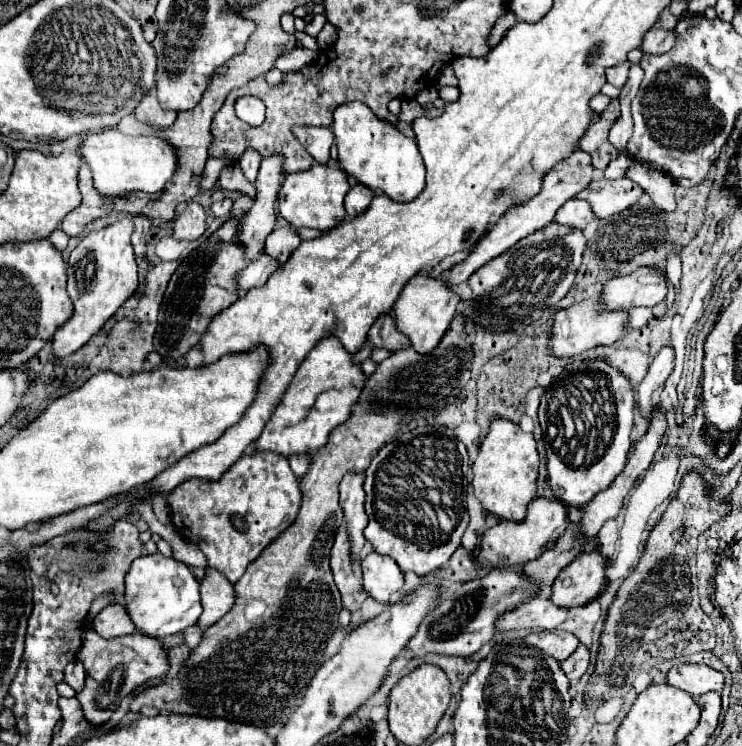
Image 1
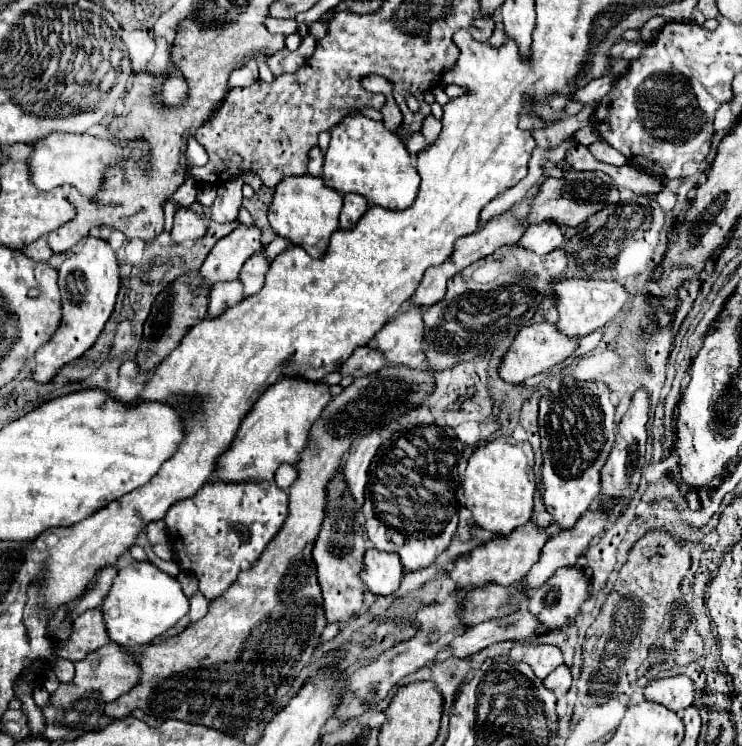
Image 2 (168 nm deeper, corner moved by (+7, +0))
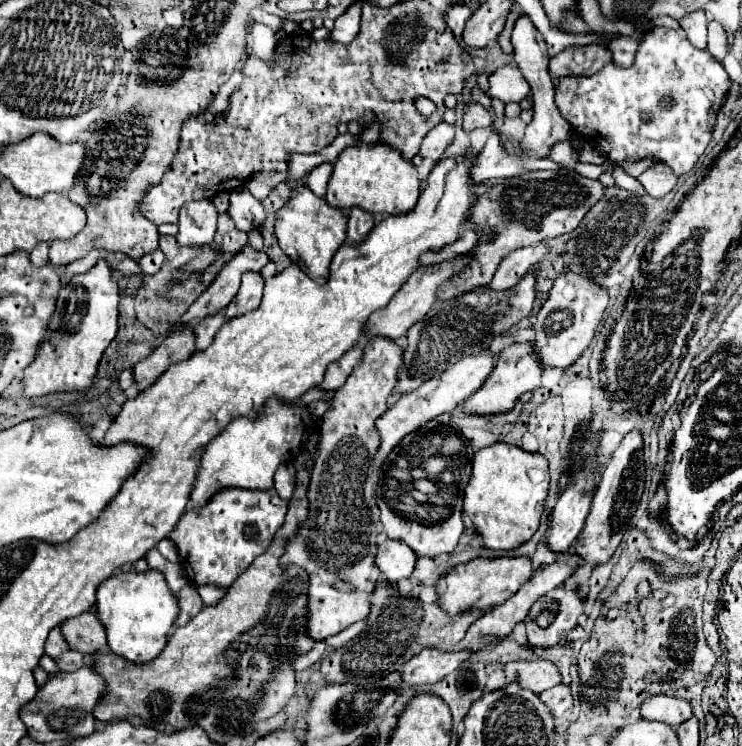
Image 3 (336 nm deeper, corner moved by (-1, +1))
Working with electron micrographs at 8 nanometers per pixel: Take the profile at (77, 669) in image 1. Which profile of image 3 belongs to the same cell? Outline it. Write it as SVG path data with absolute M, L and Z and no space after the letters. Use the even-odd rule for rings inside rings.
M70 649L70 651L56 657L56 665L62 671L76 671L76 669L80 669L84 665L84 657L78 651Z

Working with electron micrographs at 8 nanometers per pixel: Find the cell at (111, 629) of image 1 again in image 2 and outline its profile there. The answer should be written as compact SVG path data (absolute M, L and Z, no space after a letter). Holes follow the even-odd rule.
M92 608L74 620L72 634L70 634L66 646L62 646L58 650L58 656L76 662L76 660L84 658L88 652L92 652L92 650L96 650L108 642L110 642L110 636L106 630L102 610Z

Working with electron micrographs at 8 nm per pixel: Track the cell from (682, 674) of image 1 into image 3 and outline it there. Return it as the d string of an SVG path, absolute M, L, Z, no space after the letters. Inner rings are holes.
M654 695L642 703L640 715L646 721L660 721L670 727L678 727L692 717L692 711L690 705L680 697Z

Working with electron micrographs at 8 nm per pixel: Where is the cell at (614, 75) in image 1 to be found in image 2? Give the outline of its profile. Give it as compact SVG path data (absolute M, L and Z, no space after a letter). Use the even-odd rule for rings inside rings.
M604 76L604 78L596 78L592 80L588 86L584 86L584 90L580 90L580 94L576 94L574 100L584 102L588 106L598 106L598 102L614 88L614 76Z

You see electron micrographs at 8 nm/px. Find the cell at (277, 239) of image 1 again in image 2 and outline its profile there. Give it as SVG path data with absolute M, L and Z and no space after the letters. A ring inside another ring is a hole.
M266 248L258 250L256 254L252 254L252 258L248 258L248 262L244 264L240 272L240 280L244 282L244 296L256 294L264 286L264 278L266 278L270 264L272 260L268 260Z

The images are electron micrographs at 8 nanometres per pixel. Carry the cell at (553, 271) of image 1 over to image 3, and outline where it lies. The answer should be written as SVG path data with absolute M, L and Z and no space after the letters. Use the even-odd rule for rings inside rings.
M536 271L528 273L528 277L524 277L516 289L496 293L480 287L472 293L454 297L452 301L434 303L426 317L414 323L406 333L402 369L398 371L398 383L392 395L402 395L420 387L428 377L432 377L432 373L440 373L444 365L452 365L452 361L458 361L464 353L478 353L492 341L492 335L504 335L520 319L528 317L534 303L534 275Z

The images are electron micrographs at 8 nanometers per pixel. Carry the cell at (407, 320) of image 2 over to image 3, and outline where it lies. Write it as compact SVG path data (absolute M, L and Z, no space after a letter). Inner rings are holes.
M368 339L364 345L364 355L362 361L354 367L346 383L334 393L328 411L322 417L320 425L320 449L316 457L316 465L310 473L310 483L308 483L308 517L300 523L298 533L286 543L286 553L280 557L280 565L296 565L302 567L308 573L308 611L306 611L306 633L314 641L324 641L330 635L336 635L350 627L356 621L362 621L368 617L370 603L368 597L374 591L378 579L380 579L380 569L376 567L376 537L382 531L380 525L380 509L374 503L376 501L376 491L372 483L372 473L374 473L374 457L376 449L380 447L380 435L376 431L374 421L384 415L388 409L388 397L396 385L398 369L400 369L400 355L402 347L388 339ZM336 581L346 581L354 587L354 591L344 593L332 587Z

